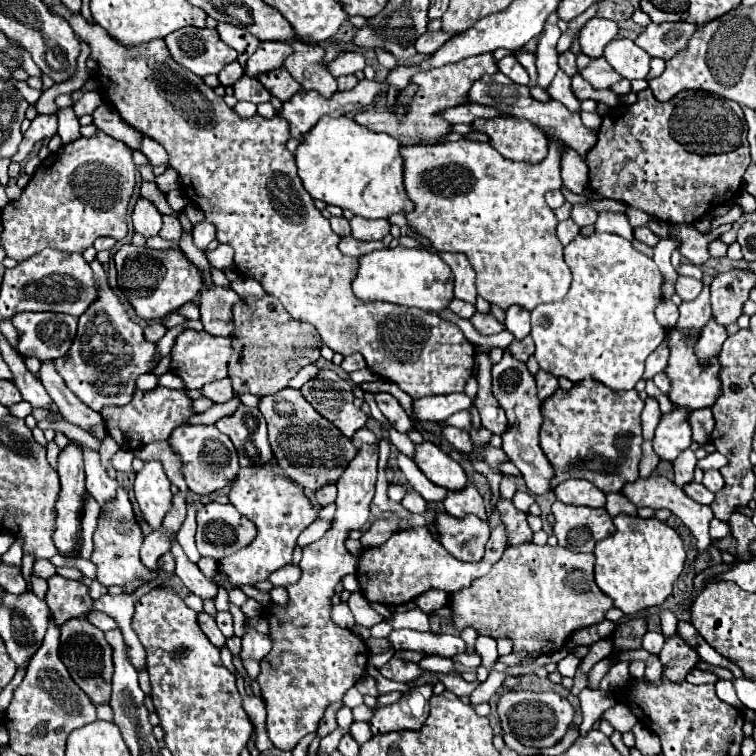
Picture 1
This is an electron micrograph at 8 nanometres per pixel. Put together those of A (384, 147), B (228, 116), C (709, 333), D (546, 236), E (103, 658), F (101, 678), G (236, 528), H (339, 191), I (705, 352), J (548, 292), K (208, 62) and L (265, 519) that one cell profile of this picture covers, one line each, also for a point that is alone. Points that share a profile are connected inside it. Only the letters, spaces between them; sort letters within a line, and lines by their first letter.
A H
B
C I
D J
E F
G
K
L

